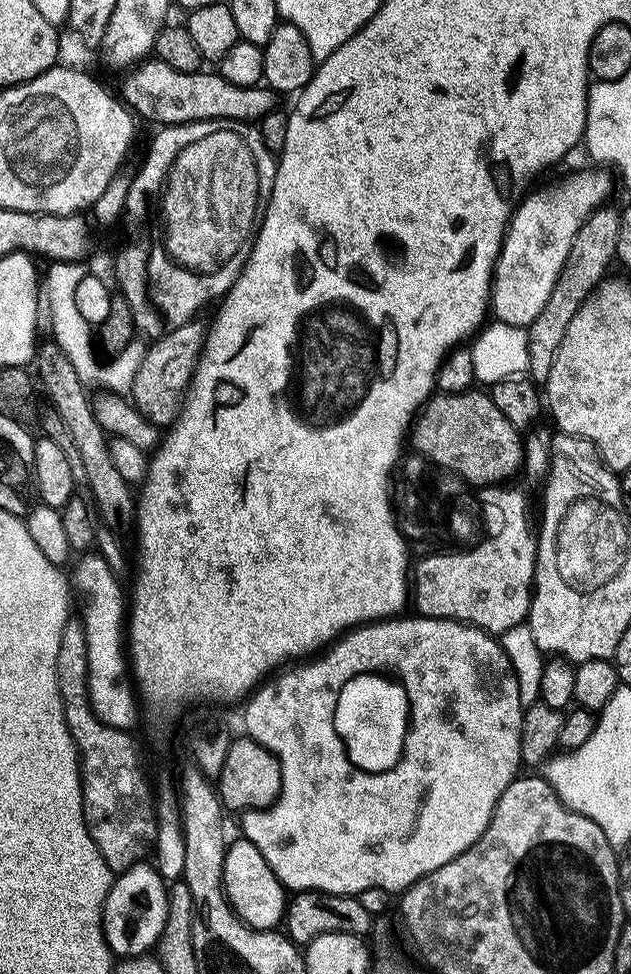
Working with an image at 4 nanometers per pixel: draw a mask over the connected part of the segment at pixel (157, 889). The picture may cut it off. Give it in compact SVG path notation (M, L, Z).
M151 863L134 866L134 870L115 877L104 907L104 937L113 957L135 958L149 955L159 945L166 930L169 885Z

